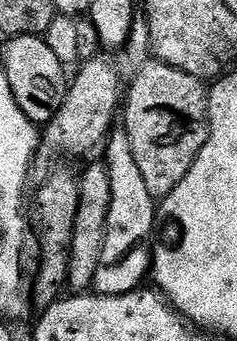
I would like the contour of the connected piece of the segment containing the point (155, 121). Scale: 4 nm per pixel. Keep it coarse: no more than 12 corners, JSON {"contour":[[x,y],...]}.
{"contour":[[163,60],[124,96],[132,158],[162,202],[210,133],[208,88]]}

